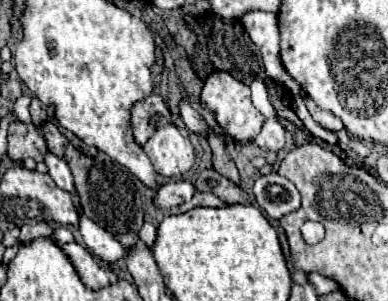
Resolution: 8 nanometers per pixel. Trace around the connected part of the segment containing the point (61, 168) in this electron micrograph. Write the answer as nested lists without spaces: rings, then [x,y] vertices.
[[[47,152],[47,156],[45,156],[45,164],[47,164],[49,176],[55,180],[55,184],[57,184],[61,190],[69,192],[69,194],[75,198],[75,196],[77,196],[77,190],[75,190],[75,182],[73,182],[73,174],[71,174],[69,166],[67,166],[63,160],[59,160],[57,156],[49,154],[49,152]]]

